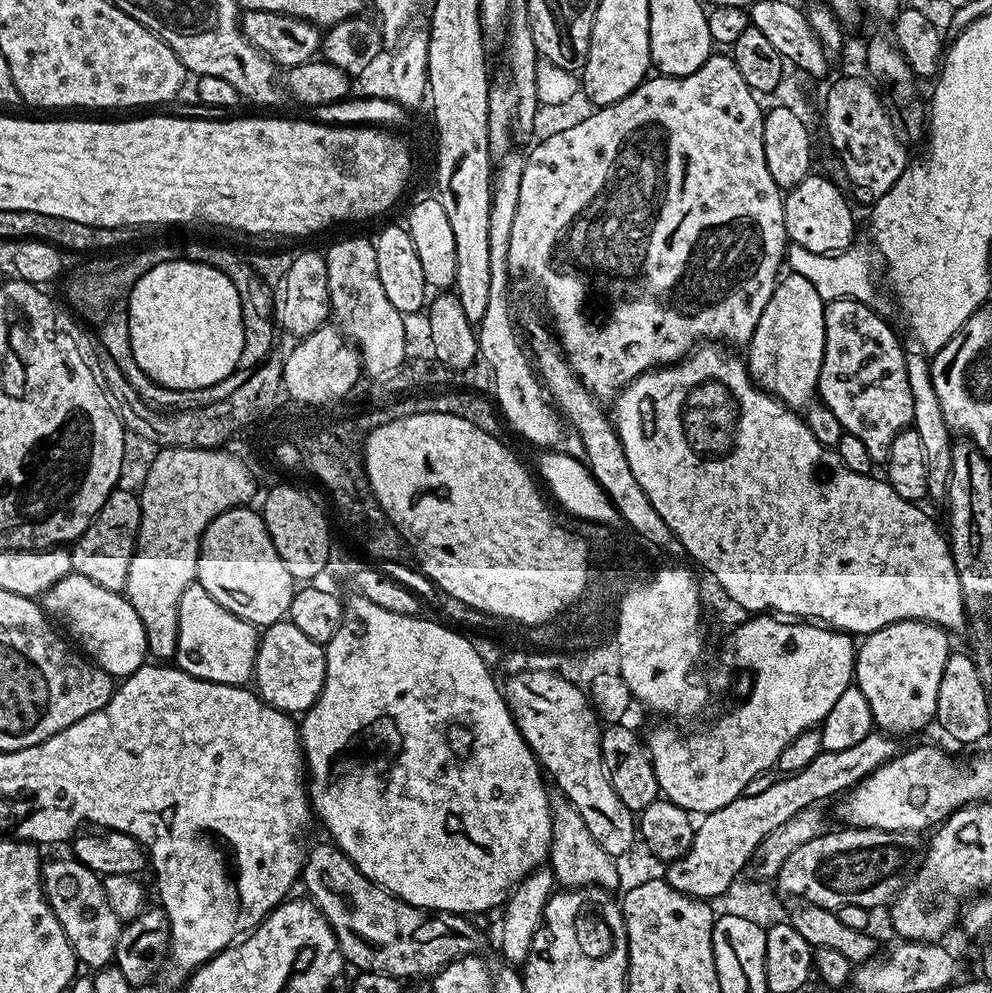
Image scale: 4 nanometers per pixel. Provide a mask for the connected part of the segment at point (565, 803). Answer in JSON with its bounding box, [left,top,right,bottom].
[550,790,619,890]

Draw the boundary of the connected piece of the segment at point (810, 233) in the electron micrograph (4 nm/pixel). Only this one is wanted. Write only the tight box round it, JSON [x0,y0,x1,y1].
[783,174,856,254]

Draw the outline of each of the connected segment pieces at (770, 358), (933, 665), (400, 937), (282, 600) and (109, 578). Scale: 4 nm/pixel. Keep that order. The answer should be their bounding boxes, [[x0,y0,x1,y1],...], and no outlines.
[[746,271,842,446],[854,620,950,734],[302,842,481,976],[196,506,294,626],[71,487,140,593]]

